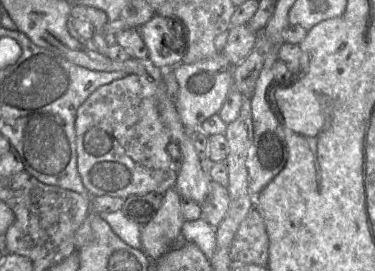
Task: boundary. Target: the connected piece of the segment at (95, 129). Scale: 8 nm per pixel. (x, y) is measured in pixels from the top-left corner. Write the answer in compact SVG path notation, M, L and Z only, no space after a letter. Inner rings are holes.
M149 68L149 73L142 75L127 75L122 79L100 86L80 105L75 120L77 169L82 183L91 197L112 196L126 199L131 195L143 195L150 192L164 194L174 187L177 181L177 170L173 168L171 158L167 152L167 145L171 141L170 135L163 124L157 107L157 88L160 78L158 72Z

